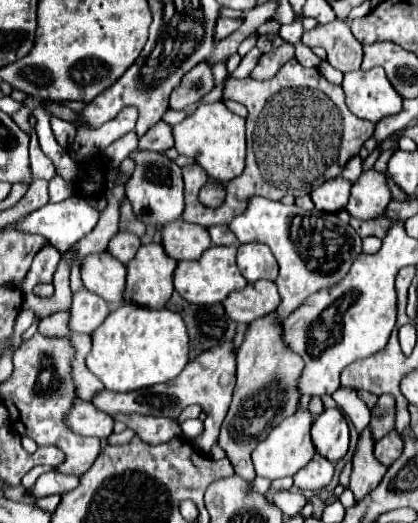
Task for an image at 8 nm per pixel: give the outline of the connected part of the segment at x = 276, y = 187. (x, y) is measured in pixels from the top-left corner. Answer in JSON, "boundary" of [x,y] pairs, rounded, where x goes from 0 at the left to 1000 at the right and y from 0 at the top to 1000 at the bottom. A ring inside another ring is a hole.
{"boundary":[[[694,113],[646,155],[608,155],[608,151],[545,151],[536,166],[536,189],[569,193],[589,201],[593,228],[589,228],[589,323],[574,338],[560,338],[536,354],[541,377],[536,388],[522,400],[493,396],[478,388],[474,369],[478,361],[502,346],[502,338],[488,331],[488,323],[464,312],[435,319],[440,331],[440,354],[445,354],[445,396],[435,407],[435,423],[469,426],[483,434],[502,430],[545,430],[565,407],[579,407],[589,400],[589,380],[603,373],[632,373],[641,380],[670,384],[679,373],[737,373],[761,354],[780,350],[785,342],[799,342],[818,331],[823,315],[837,300],[856,296],[866,273],[895,258],[895,235],[871,231],[852,224],[833,205],[823,189],[823,174],[813,163],[785,159],[761,132],[732,132],[708,113]]]}

